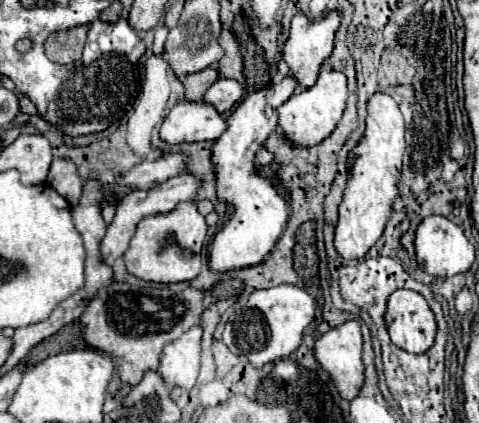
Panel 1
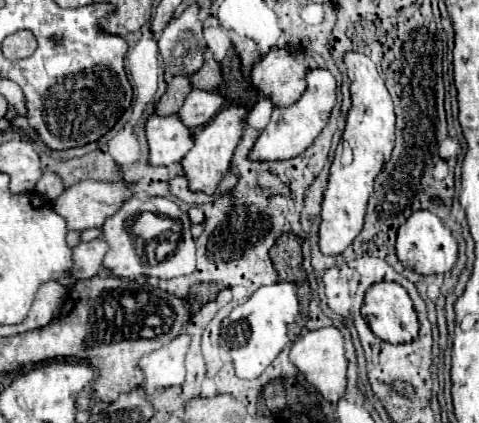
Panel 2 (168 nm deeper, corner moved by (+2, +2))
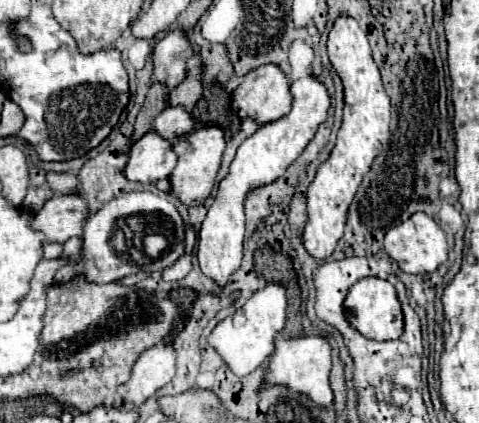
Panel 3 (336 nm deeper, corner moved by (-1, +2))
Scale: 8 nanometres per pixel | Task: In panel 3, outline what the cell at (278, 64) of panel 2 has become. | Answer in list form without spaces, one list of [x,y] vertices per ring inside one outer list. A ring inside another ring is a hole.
[[[274,63],[260,65],[244,75],[242,83],[236,87],[232,95],[232,107],[240,117],[254,117],[260,125],[276,121],[284,117],[292,109],[292,93],[290,93],[290,79],[288,75]]]

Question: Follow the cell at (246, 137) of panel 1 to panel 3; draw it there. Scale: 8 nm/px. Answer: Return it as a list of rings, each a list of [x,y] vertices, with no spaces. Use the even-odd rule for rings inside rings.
[[[216,125],[194,129],[194,131],[186,133],[182,139],[178,139],[174,143],[174,151],[178,155],[178,163],[176,163],[170,179],[172,179],[174,195],[184,205],[200,205],[210,197],[212,187],[216,183],[216,173],[220,169],[220,161],[222,161],[224,149],[226,149],[224,129],[216,127]]]

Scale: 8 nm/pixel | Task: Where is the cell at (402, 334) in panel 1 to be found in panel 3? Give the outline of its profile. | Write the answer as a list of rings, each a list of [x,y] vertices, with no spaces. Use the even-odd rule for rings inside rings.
[[[366,277],[366,279],[358,281],[346,297],[346,313],[348,313],[348,309],[350,309],[350,323],[368,339],[376,339],[376,341],[398,339],[404,331],[402,305],[400,305],[396,289],[390,281],[382,281],[378,277]]]

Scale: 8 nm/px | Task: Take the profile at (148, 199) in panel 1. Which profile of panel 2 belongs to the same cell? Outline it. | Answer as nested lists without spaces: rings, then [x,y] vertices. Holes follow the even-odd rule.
[[[93,239],[89,243],[79,243],[77,247],[73,247],[73,269],[71,273],[75,273],[75,277],[79,279],[89,279],[93,275],[99,273],[99,269],[103,267],[103,257],[107,253],[107,243],[103,239]]]

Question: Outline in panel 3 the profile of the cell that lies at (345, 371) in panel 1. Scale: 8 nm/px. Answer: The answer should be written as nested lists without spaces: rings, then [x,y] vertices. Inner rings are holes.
[[[302,335],[294,339],[276,337],[276,351],[270,357],[266,385],[274,385],[274,383],[286,385],[294,391],[308,395],[316,405],[328,407],[332,405],[332,399],[334,399],[334,393],[330,387],[330,369],[332,369],[332,345],[324,337],[320,335],[314,335],[314,337]]]

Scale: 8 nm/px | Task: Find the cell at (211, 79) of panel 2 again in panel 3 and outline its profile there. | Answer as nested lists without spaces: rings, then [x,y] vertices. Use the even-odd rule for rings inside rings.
[[[200,61],[194,69],[190,69],[188,77],[170,91],[170,105],[184,105],[186,109],[192,109],[200,97],[202,97],[202,73],[204,73],[204,61]]]

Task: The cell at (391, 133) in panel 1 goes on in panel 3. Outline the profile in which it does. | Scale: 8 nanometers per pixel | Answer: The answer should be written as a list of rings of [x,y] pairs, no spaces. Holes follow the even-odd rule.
[[[338,17],[338,21],[334,23],[334,27],[330,29],[330,35],[328,35],[328,57],[330,57],[330,63],[336,69],[336,73],[340,75],[342,85],[344,85],[344,121],[342,121],[342,127],[338,131],[336,147],[332,149],[328,161],[324,161],[320,165],[320,169],[316,173],[316,179],[312,181],[312,185],[308,187],[308,193],[306,193],[308,223],[306,223],[306,229],[304,229],[304,247],[316,259],[326,259],[334,253],[338,241],[344,235],[346,217],[348,217],[348,209],[354,201],[354,195],[356,195],[364,175],[370,171],[374,159],[382,153],[382,149],[388,145],[388,139],[390,139],[390,97],[386,95],[386,91],[382,87],[380,69],[372,59],[368,39],[354,19]]]

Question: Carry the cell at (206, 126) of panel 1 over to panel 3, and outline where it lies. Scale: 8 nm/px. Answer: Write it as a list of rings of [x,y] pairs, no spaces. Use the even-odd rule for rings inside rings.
[[[148,131],[130,149],[130,161],[126,165],[126,177],[142,183],[156,183],[170,177],[178,157],[172,143],[160,137],[156,131]]]

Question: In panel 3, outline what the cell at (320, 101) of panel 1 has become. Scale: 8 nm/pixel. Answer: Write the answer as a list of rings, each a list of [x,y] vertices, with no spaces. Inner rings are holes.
[[[308,75],[298,79],[290,87],[294,103],[288,115],[278,121],[262,125],[252,137],[248,137],[240,147],[230,165],[230,173],[226,179],[220,181],[218,195],[208,209],[206,219],[200,227],[200,241],[198,241],[198,261],[200,269],[206,277],[214,279],[220,287],[226,285],[228,277],[240,267],[242,261],[242,239],[244,239],[244,197],[252,187],[266,185],[276,181],[290,163],[298,159],[298,155],[306,149],[306,145],[314,139],[318,127],[326,121],[330,109],[330,95],[326,85]]]

